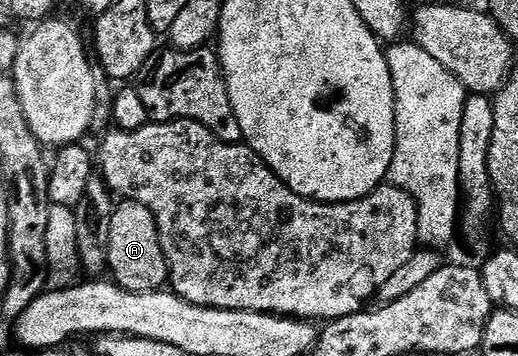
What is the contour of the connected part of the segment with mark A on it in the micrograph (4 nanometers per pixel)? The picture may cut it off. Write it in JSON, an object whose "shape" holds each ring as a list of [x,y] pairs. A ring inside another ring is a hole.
{"shape":[[[124,200],[113,209],[108,219],[108,270],[111,281],[123,290],[148,294],[168,282],[168,265],[158,236],[158,224],[141,202]]]}

